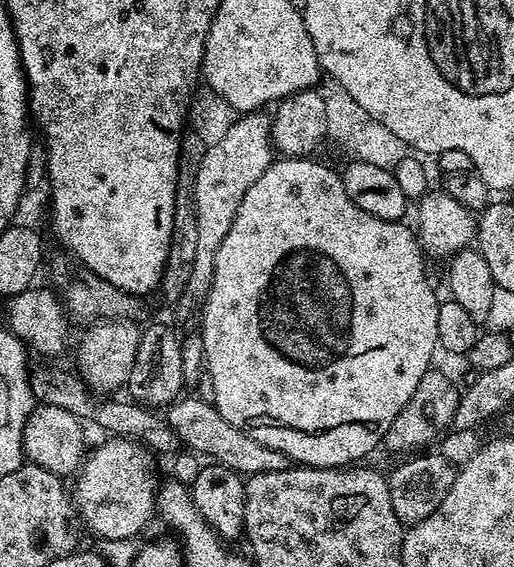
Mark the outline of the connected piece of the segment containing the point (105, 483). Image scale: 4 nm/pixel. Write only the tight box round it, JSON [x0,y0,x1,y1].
[74,438,158,540]

